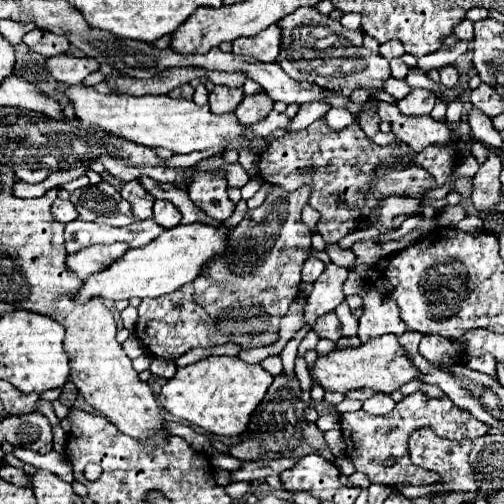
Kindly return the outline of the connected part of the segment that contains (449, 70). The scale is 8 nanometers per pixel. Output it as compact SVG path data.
M446 66L446 68L440 68L440 82L446 86L446 88L456 88L458 86L458 70L452 68L452 66Z

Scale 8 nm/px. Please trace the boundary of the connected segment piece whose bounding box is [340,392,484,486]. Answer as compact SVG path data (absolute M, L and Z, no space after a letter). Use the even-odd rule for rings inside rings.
M414 392L402 398L394 410L386 416L370 416L364 410L348 412L340 416L342 434L346 442L346 452L352 458L356 470L364 472L370 482L384 482L388 486L424 486L436 482L428 470L414 466L408 456L408 436L422 426L432 426L440 438L448 440L464 440L464 438L478 438L484 434L484 424L468 410L460 410L448 396L442 398L428 398L422 392ZM386 458L394 458L396 464L392 468L382 466Z

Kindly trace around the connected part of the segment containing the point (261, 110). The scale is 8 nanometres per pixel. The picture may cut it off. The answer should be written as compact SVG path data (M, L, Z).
M260 92L260 94L254 94L254 96L246 96L240 106L236 106L234 114L236 118L248 126L248 124L254 124L254 122L260 122L262 118L268 116L268 112L272 110L274 102L268 98L268 94Z

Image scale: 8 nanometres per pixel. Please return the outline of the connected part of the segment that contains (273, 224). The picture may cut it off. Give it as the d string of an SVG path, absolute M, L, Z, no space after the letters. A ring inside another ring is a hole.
M308 186L290 194L274 188L264 204L250 210L232 230L228 254L220 262L204 266L204 274L191 286L176 290L176 294L142 300L134 334L146 352L156 358L176 360L196 346L208 348L234 342L245 349L266 346L268 342L274 344L278 340L280 318L286 316L288 306L298 296L300 270L312 250L312 234L300 222L300 212L308 204L308 198Z

